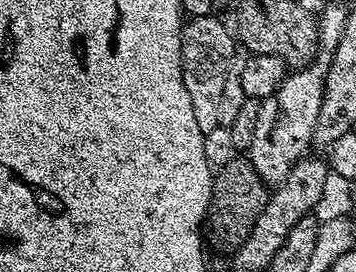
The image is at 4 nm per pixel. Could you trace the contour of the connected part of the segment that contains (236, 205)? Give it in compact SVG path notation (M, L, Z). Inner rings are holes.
M241 157L228 161L213 175L213 210L210 216L212 224L212 242L227 256L233 255L250 236L256 220L264 210L270 195L269 187L258 178L251 161Z

